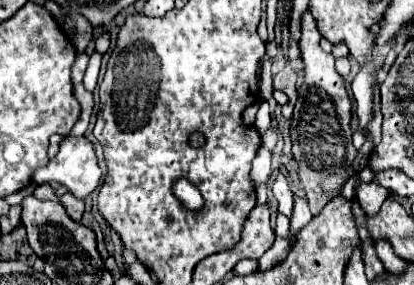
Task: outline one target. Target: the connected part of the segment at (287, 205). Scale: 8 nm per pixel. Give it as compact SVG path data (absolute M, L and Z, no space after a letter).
M283 172L273 180L271 190L273 190L275 198L279 200L279 212L283 212L285 216L291 216L291 208L293 208L293 192L291 192L289 182L287 182L287 178L285 178Z

